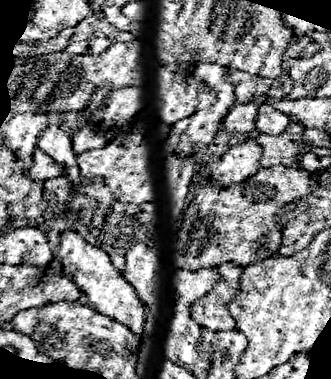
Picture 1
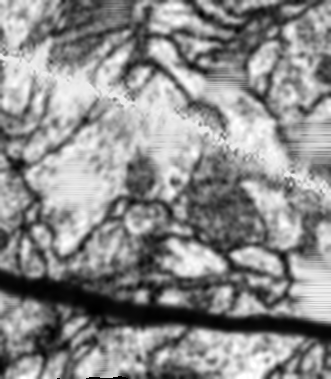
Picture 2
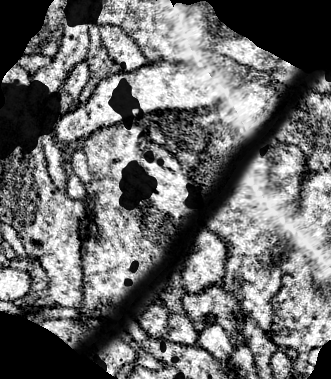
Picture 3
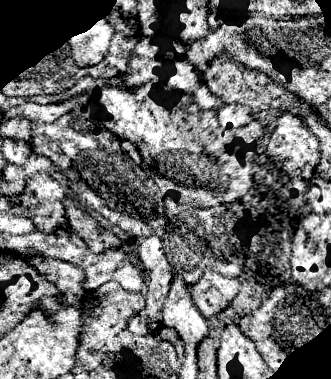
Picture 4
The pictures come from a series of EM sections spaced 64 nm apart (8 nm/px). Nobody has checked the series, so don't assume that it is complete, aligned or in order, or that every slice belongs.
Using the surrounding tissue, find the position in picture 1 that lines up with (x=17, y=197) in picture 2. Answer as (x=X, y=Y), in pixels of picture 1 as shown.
(x=167, y=42)

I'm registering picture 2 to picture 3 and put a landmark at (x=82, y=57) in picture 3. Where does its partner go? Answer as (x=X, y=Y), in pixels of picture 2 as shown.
(x=237, y=37)

